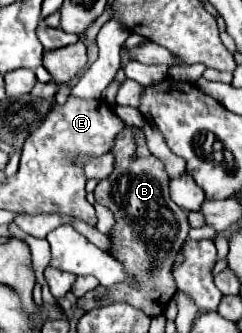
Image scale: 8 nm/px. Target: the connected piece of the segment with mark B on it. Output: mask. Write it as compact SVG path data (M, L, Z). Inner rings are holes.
M125 127L115 139L115 171L99 181L95 199L103 203L115 215L115 231L111 231L113 257L123 263L127 275L139 279L139 287L127 287L127 283L115 283L109 287L109 303L127 303L141 309L149 317L157 317L165 311L167 303L175 295L177 287L171 279L171 267L175 255L181 251L187 233L187 211L179 209L169 197L169 175L163 163L155 157L137 157L137 143L133 129Z

